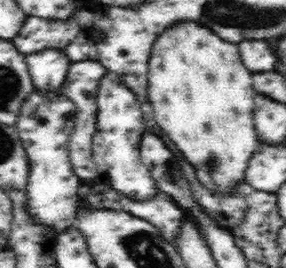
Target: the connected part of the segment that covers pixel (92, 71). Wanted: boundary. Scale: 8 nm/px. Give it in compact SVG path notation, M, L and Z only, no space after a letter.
M82 60L69 65L66 79L62 82L62 93L67 95L75 105L74 125L69 135L68 156L73 165L75 174L82 182L92 185L94 181L100 180L97 174L97 165L93 161L92 142L95 134L98 106L96 105L96 90L99 88L100 79L108 73L108 70L97 60Z

